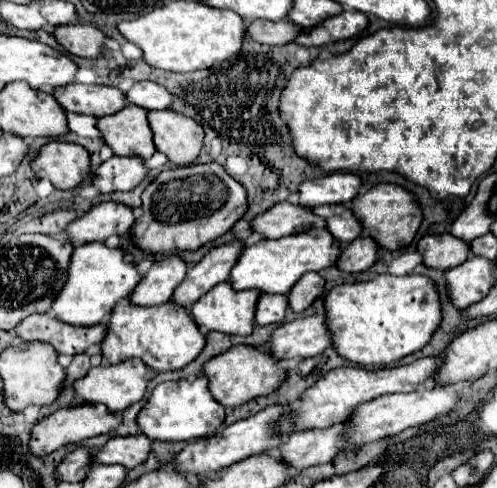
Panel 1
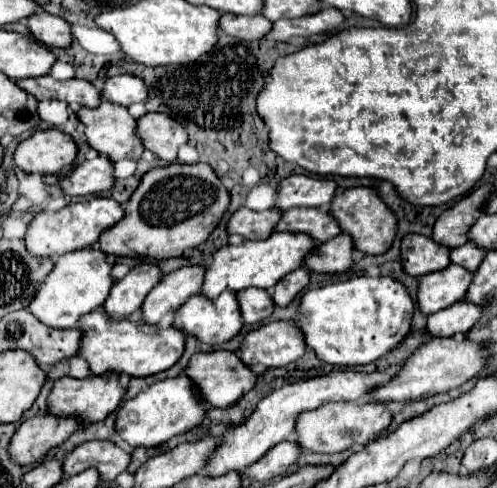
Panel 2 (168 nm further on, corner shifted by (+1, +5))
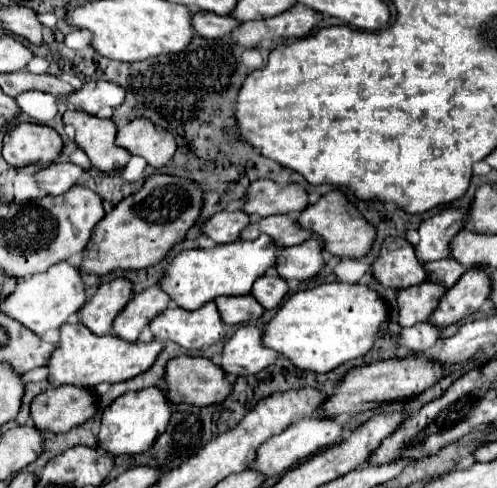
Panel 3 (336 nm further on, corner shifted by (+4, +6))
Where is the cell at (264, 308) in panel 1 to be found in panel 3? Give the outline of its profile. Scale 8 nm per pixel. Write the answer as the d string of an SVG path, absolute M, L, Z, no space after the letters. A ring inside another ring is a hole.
M252 294L246 296L220 296L214 300L218 314L224 324L242 324L248 320L258 320L264 312L260 302L252 298Z

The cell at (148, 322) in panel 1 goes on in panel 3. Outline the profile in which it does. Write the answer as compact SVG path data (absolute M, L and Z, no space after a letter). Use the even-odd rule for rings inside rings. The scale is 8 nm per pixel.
M64 324L60 326L60 340L56 342L56 348L52 350L52 356L48 360L48 382L50 386L64 386L74 384L80 388L94 388L100 382L124 382L130 380L142 372L146 372L156 356L160 354L162 344L152 340L150 344L132 344L126 340L120 340L116 336L96 336L90 334L88 328L82 324Z

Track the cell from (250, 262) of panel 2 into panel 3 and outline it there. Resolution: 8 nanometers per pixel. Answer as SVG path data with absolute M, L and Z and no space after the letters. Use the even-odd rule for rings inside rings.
M258 236L256 240L248 242L238 240L230 244L218 244L206 250L182 250L166 266L160 278L160 288L176 302L176 306L184 310L196 310L218 296L248 294L256 278L264 276L276 264L276 256L278 248L268 236Z

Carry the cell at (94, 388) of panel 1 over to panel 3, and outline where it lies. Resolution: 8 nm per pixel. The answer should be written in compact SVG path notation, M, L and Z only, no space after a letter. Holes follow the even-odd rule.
M58 386L58 388L46 388L40 392L32 404L30 404L30 416L34 420L34 426L38 430L50 430L54 434L68 432L74 426L84 424L88 418L92 418L96 412L96 398L90 390L78 388L78 386Z

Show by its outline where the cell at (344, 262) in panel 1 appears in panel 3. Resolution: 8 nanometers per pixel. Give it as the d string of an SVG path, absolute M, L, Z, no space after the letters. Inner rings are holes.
M310 238L304 244L282 248L274 266L274 272L284 280L308 280L316 276L322 266L322 248L318 238Z

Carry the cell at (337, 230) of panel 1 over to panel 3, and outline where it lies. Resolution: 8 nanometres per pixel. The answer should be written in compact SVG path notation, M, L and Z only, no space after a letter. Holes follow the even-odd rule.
M268 216L268 218L252 218L252 222L242 230L240 240L256 240L258 234L268 234L278 248L296 246L304 240L312 238L308 230L302 230L290 216Z

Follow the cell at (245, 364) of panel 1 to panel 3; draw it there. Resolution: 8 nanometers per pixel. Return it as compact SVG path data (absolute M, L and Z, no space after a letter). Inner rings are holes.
M176 356L166 364L164 390L166 390L166 398L174 406L178 406L178 404L210 406L210 404L220 404L232 392L232 384L224 378L224 372L220 372L218 366L212 364L208 358Z

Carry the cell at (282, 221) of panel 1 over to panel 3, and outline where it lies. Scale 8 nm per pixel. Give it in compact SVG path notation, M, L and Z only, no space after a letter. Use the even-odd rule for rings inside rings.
M218 212L210 220L206 220L200 228L200 232L208 238L212 238L216 244L228 244L236 242L240 236L240 230L250 222L248 214L244 212Z

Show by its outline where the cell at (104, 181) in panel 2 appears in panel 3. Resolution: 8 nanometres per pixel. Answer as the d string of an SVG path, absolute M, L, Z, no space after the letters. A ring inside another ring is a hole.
M52 162L50 166L38 170L34 174L38 188L42 188L46 194L64 194L66 190L70 190L76 180L80 178L82 168L74 166L70 162Z

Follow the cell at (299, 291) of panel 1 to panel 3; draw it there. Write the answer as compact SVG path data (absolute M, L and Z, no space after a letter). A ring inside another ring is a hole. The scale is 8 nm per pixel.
M268 272L268 274L260 276L260 280L254 282L254 286L252 286L250 292L252 292L252 296L254 296L266 310L270 310L270 308L278 308L278 304L282 302L282 298L284 298L286 292L288 292L288 284L286 284L286 280L282 280L280 276Z

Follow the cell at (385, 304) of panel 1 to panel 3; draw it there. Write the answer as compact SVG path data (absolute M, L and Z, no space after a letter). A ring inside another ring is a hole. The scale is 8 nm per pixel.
M330 282L292 294L266 324L262 342L296 368L324 374L348 360L362 358L374 346L384 322L386 304L372 288Z

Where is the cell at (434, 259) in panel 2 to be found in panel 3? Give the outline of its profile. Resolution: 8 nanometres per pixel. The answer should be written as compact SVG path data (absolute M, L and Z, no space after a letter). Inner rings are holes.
M386 238L378 258L370 266L370 274L386 288L410 288L426 280L422 264L416 260L414 248L404 238Z

